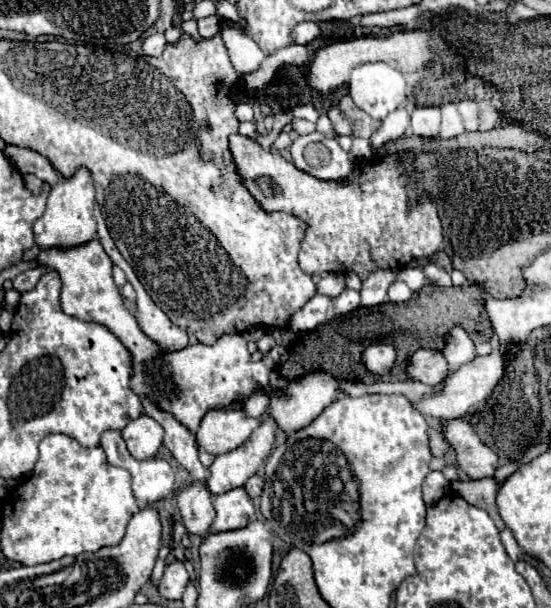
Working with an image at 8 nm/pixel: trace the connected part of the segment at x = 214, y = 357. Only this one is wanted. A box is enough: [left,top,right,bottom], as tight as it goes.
[37,238,271,432]

